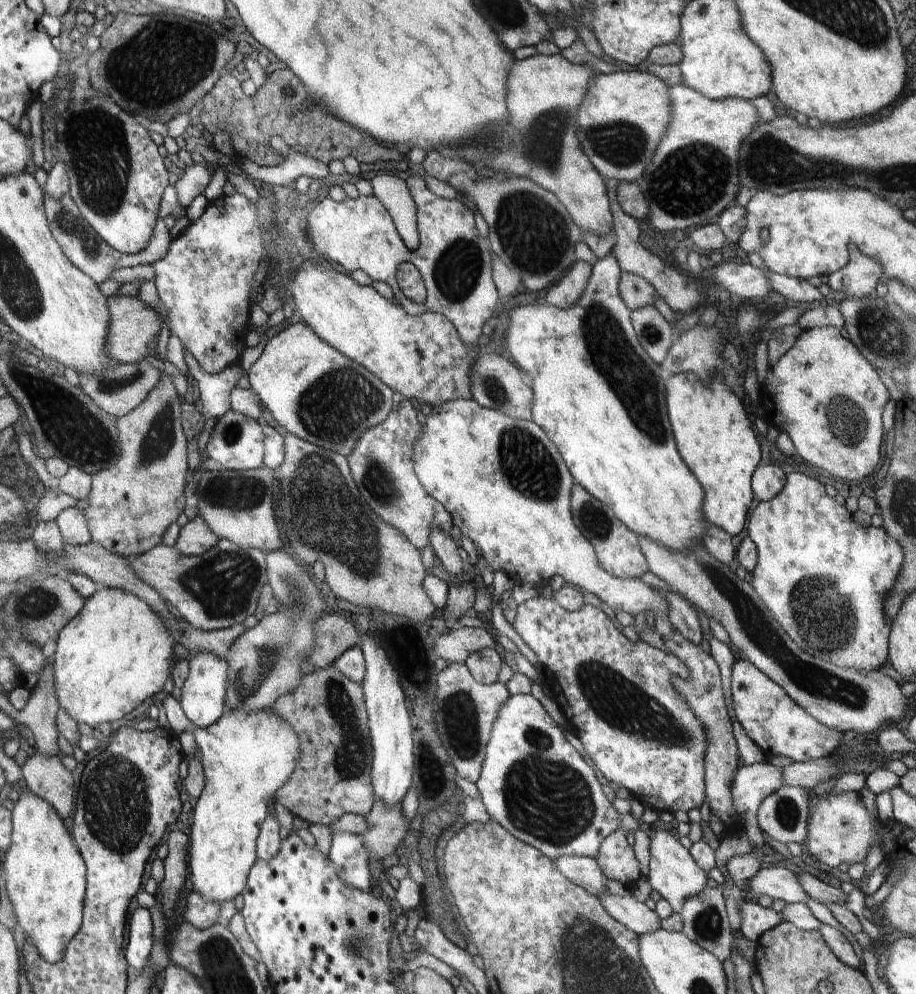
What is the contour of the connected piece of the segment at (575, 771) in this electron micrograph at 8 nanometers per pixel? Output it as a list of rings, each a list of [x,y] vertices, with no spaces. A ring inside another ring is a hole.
[[[531,694],[511,695],[500,707],[486,745],[478,780],[480,799],[488,814],[518,840],[537,848],[555,861],[561,856],[590,857],[599,854],[600,843],[620,828],[620,813],[602,792],[594,770],[564,737],[564,731]]]

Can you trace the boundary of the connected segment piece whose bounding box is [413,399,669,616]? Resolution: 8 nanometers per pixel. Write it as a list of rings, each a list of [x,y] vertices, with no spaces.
[[[456,399],[432,407],[431,415],[422,418],[421,421],[426,422],[426,425],[421,426],[423,430],[421,436],[413,444],[413,467],[416,476],[422,483],[424,490],[430,496],[433,496],[442,506],[445,506],[445,509],[451,514],[453,526],[458,528],[462,535],[468,536],[474,542],[477,549],[480,548],[480,552],[482,552],[481,557],[486,560],[489,568],[492,568],[493,571],[504,571],[511,579],[518,582],[528,582],[528,584],[532,584],[534,587],[540,583],[548,582],[552,576],[558,574],[568,584],[580,588],[583,594],[590,592],[590,594],[598,596],[602,602],[606,602],[614,611],[625,610],[633,616],[640,614],[640,612],[650,612],[650,610],[652,610],[652,614],[655,614],[655,616],[657,614],[667,614],[667,610],[669,609],[668,601],[662,596],[662,593],[659,593],[648,583],[644,583],[642,579],[621,579],[617,576],[612,576],[602,568],[594,547],[584,538],[583,532],[580,532],[580,529],[572,520],[571,488],[576,480],[568,470],[562,455],[558,452],[554,443],[548,438],[547,432],[544,432],[542,428],[538,428],[533,420],[532,422],[524,422],[524,420],[510,418],[504,413],[480,406],[474,399]]]

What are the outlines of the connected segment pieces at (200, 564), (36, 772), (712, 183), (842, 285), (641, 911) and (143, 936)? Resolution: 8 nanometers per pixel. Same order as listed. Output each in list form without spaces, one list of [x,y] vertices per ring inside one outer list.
[[[220,539],[209,551],[200,556],[186,556],[177,551],[176,547],[160,544],[144,554],[129,558],[129,561],[140,580],[156,589],[156,592],[162,594],[170,604],[176,606],[176,610],[186,623],[201,631],[210,632],[224,630],[235,624],[242,625],[248,616],[255,614],[261,591],[269,584],[265,556],[266,553],[257,548],[243,549],[228,539]]]
[[[36,753],[28,757],[21,770],[30,791],[47,800],[63,819],[72,814],[77,785],[58,754]]]
[[[684,84],[670,87],[671,117],[663,139],[643,175],[635,182],[642,191],[649,206],[648,221],[655,230],[689,231],[696,226],[710,222],[728,206],[735,204],[740,190],[739,150],[743,140],[760,124],[756,107],[747,100],[727,98],[710,100],[697,90]]]
[[[854,242],[848,244],[848,258],[844,268],[828,275],[829,287],[856,298],[876,291],[876,285],[884,280],[885,274],[880,262],[874,257],[864,256]]]
[[[606,892],[598,898],[612,918],[618,919],[639,936],[653,933],[661,928],[661,918],[656,911],[650,909],[646,903],[638,901],[634,896],[621,897]]]
[[[136,908],[130,916],[127,926],[128,944],[126,944],[125,959],[129,966],[134,966],[136,970],[142,970],[148,962],[155,941],[149,909]]]

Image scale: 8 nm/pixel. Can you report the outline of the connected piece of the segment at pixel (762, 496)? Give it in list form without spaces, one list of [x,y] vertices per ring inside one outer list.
[[[776,464],[758,465],[751,476],[751,489],[759,501],[769,501],[784,488],[786,476]]]

